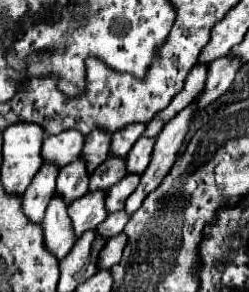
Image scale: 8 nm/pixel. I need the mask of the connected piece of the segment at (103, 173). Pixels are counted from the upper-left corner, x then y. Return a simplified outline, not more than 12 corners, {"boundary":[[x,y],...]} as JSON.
{"boundary":[[109,156],[91,172],[89,190],[107,190],[125,176],[125,158]]}

